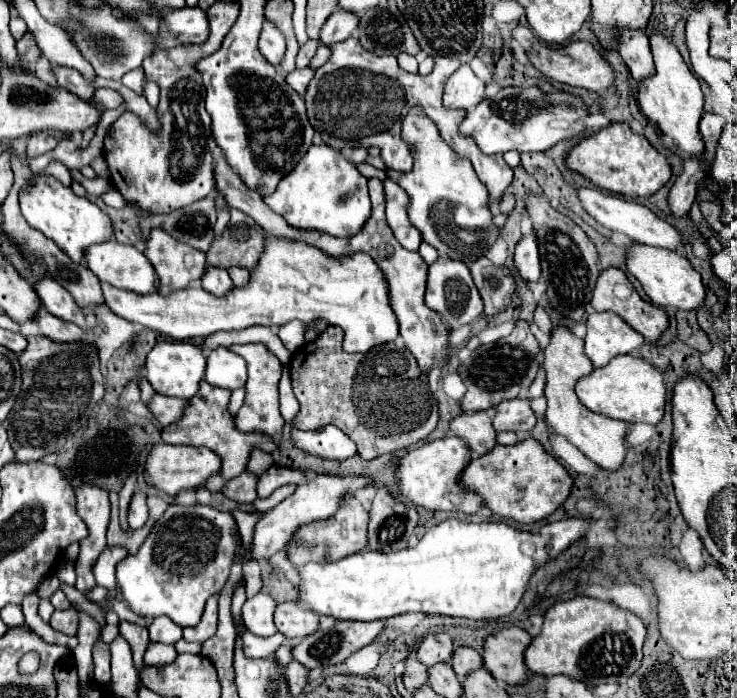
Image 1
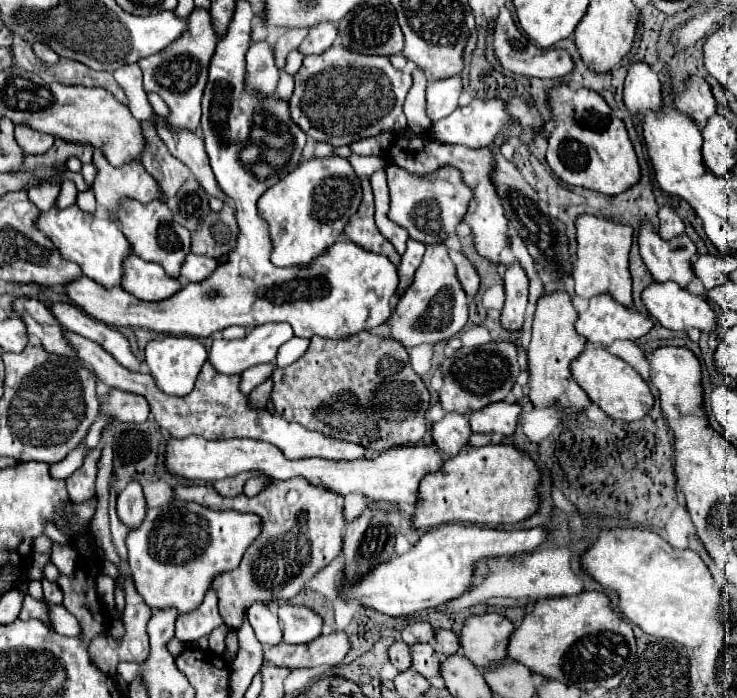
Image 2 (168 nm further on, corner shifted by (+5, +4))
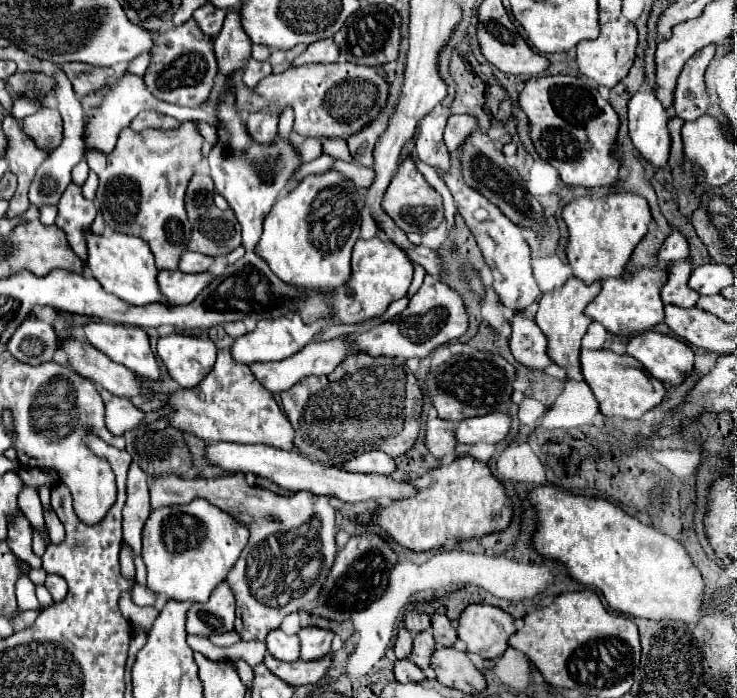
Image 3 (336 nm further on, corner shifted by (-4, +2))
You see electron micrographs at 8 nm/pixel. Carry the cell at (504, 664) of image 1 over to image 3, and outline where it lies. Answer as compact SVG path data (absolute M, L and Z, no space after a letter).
M469 604L459 616L457 632L467 644L467 652L475 652L481 658L497 658L505 652L515 626L513 618L501 608L489 604Z

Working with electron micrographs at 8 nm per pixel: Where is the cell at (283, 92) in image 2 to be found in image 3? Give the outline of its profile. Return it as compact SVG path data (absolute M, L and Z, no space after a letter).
M287 108L287 110L279 116L277 136L279 136L279 138L283 138L283 140L287 140L287 138L289 138L289 134L291 134L291 130L293 130L293 110L291 110L291 108Z

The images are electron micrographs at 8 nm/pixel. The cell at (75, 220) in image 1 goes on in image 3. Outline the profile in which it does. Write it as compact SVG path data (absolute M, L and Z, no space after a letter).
M87 232L85 236L87 236L87 248L89 248L87 268L101 282L105 292L115 294L129 304L165 304L169 306L161 290L157 288L159 270L155 266L153 252L141 238L117 234L117 232L107 232L103 236L95 236Z

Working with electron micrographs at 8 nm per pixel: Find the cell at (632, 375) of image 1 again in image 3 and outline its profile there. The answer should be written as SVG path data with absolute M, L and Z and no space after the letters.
M581 350L581 372L585 382L591 386L599 408L605 416L623 416L623 418L641 418L645 412L661 404L665 398L665 386L655 376L649 376L641 364L629 354L615 354L611 350Z

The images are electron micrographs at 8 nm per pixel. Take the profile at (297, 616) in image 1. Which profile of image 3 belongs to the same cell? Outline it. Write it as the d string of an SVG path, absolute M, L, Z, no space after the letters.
M301 628L299 638L301 638L301 660L311 662L311 660L321 660L331 652L331 640L333 632L321 630L321 628Z

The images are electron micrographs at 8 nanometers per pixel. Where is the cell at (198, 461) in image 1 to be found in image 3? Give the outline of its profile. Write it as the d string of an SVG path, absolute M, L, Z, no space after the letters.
M213 442L207 446L207 458L221 466L223 470L233 472L253 472L255 476L263 476L287 490L299 492L307 490L313 494L325 494L339 498L343 502L363 502L363 500L375 500L375 498L411 498L415 488L407 484L405 480L395 482L389 476L377 476L377 474L353 474L339 468L327 468L317 462L311 462L309 458L297 454L297 452L285 452L267 444L235 444L235 442Z

